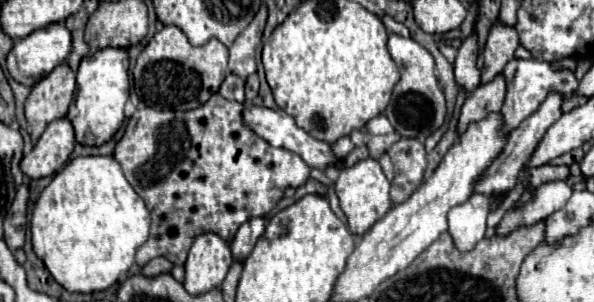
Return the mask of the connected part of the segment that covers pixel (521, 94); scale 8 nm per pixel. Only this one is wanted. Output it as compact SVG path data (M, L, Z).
M514 58L506 64L502 74L506 76L506 84L508 84L506 100L502 106L502 116L504 116L508 130L518 128L522 120L526 120L532 112L536 112L550 92L560 92L562 96L568 96L568 94L576 92L576 88L578 88L578 78L576 78L574 70L568 70L568 68L560 70L560 68L554 68L550 62L540 62L534 58L530 58L530 60Z

